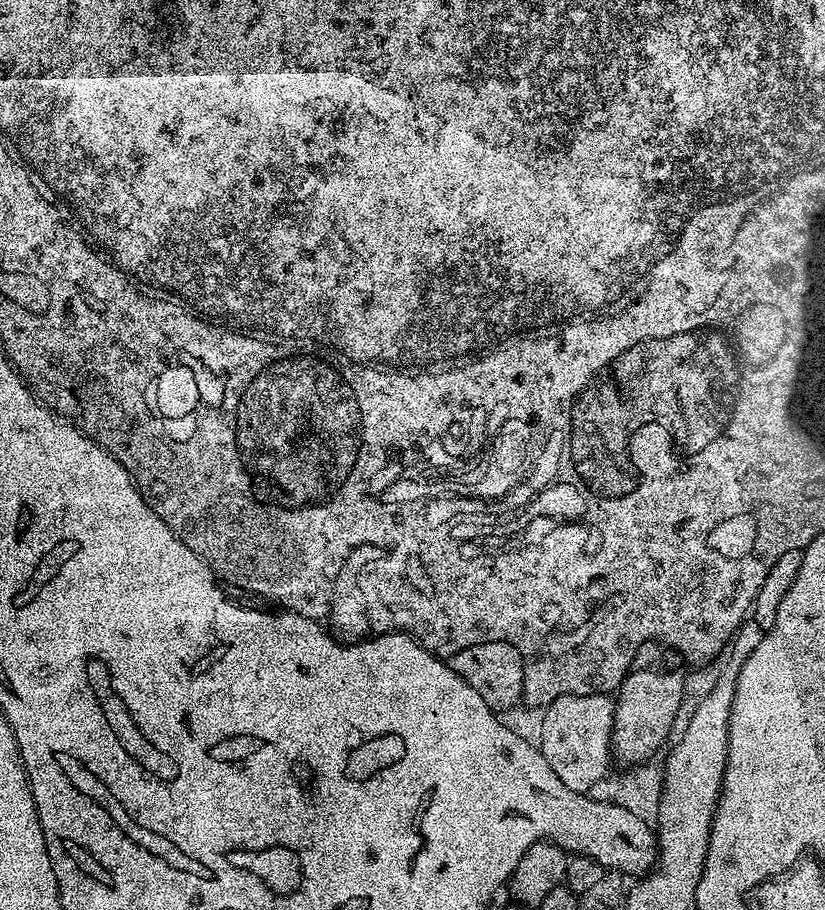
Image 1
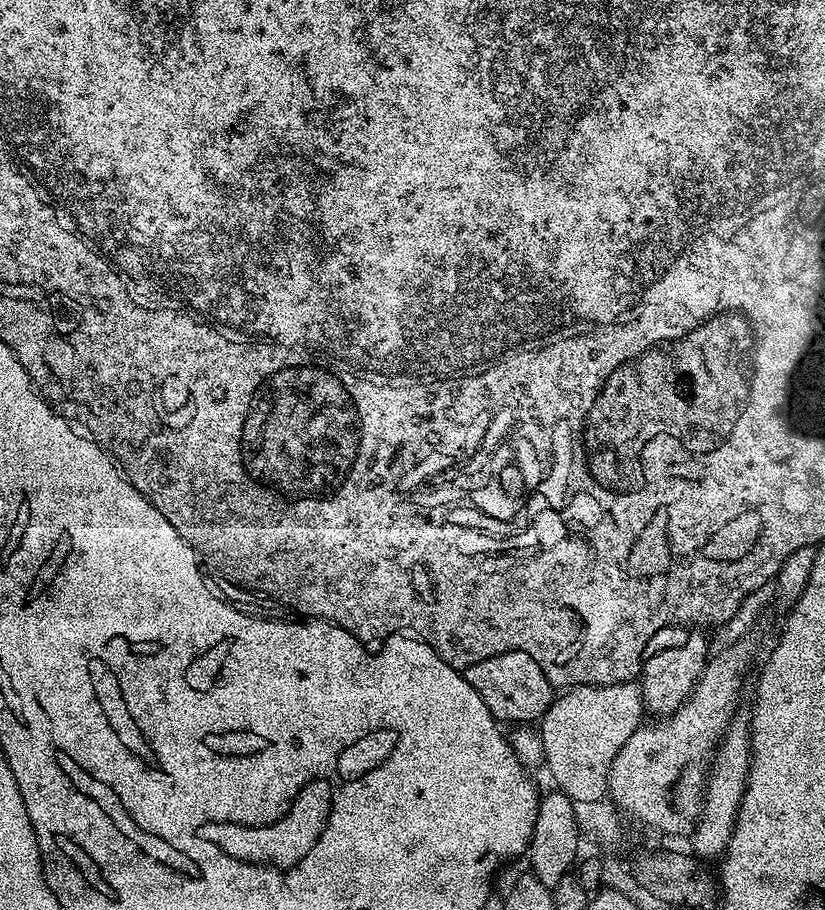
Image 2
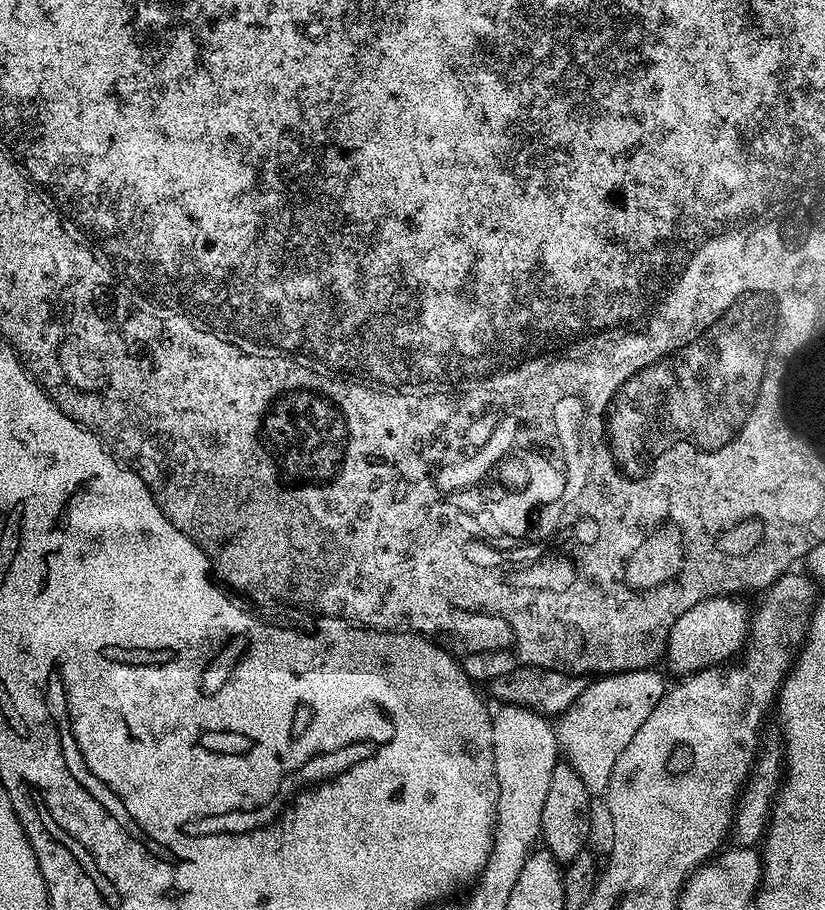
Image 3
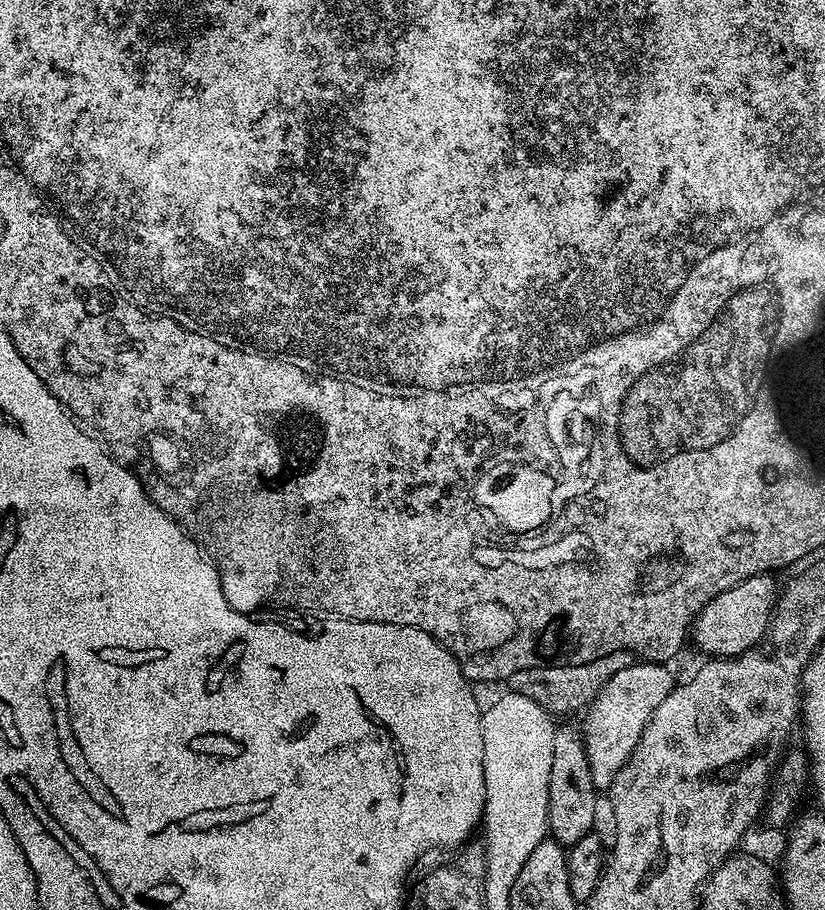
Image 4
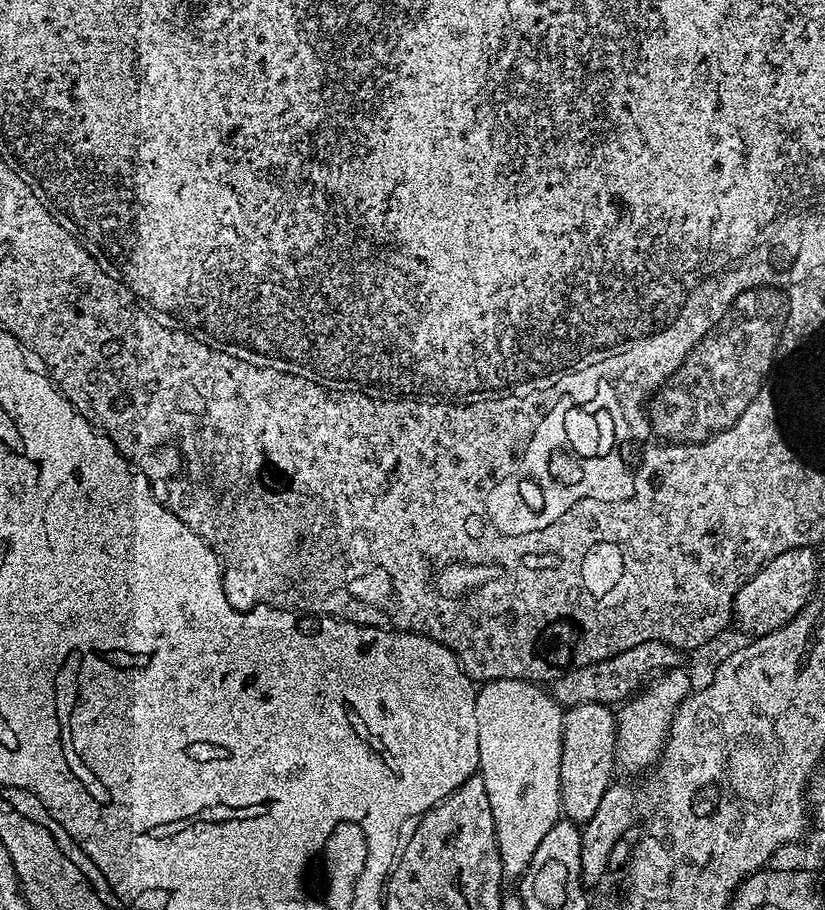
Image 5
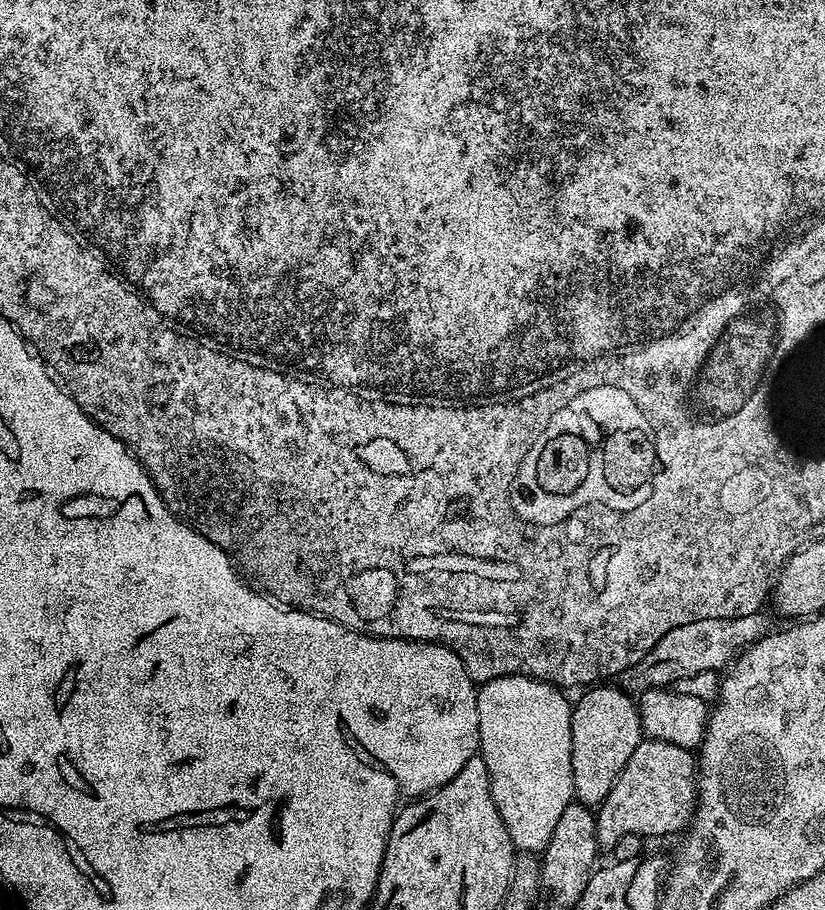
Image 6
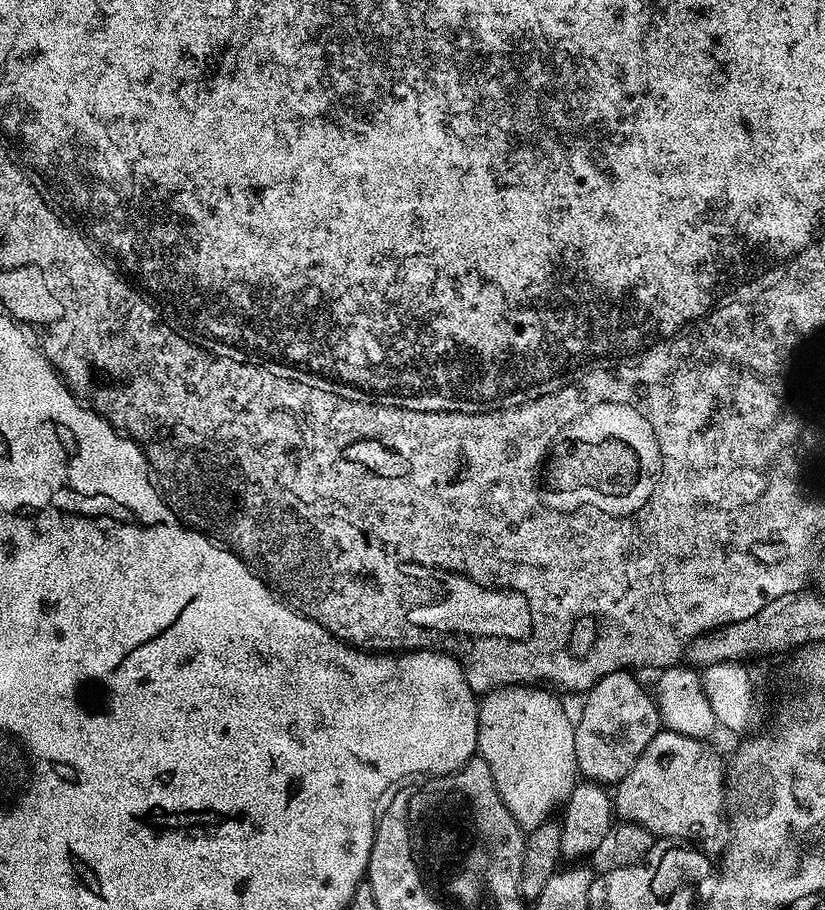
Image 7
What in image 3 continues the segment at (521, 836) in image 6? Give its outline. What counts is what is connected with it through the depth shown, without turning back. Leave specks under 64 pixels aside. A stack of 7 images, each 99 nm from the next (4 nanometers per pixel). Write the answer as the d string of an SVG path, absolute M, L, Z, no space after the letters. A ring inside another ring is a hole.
M500 706L492 716L492 749L496 781L500 793L496 796L496 829L499 832L535 832L540 836L542 826L542 808L549 791L550 774L558 763L556 729L543 715L531 708L519 706Z

